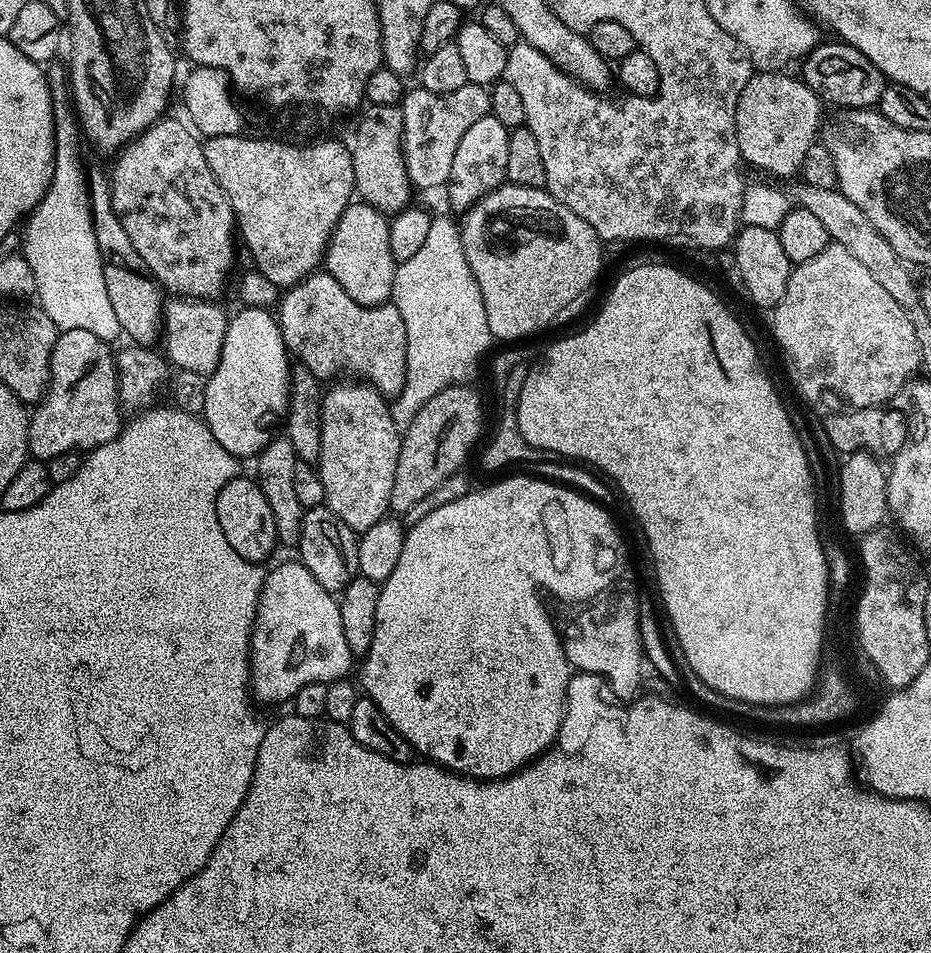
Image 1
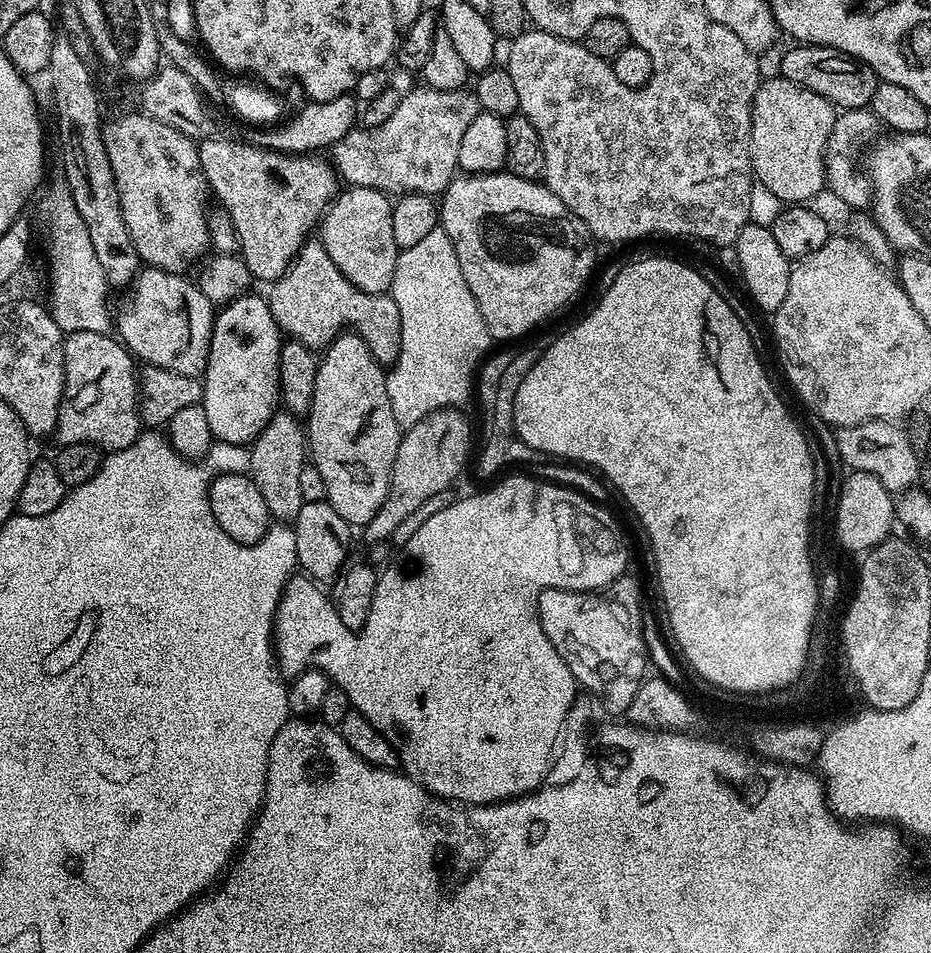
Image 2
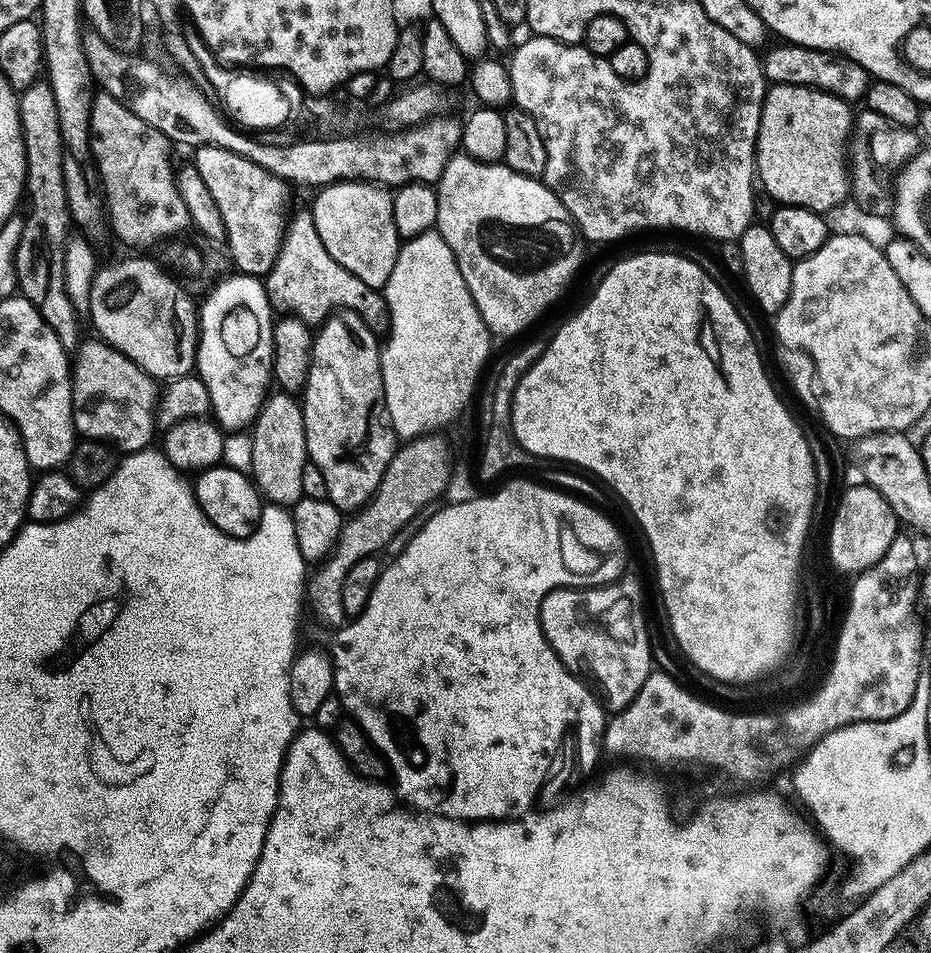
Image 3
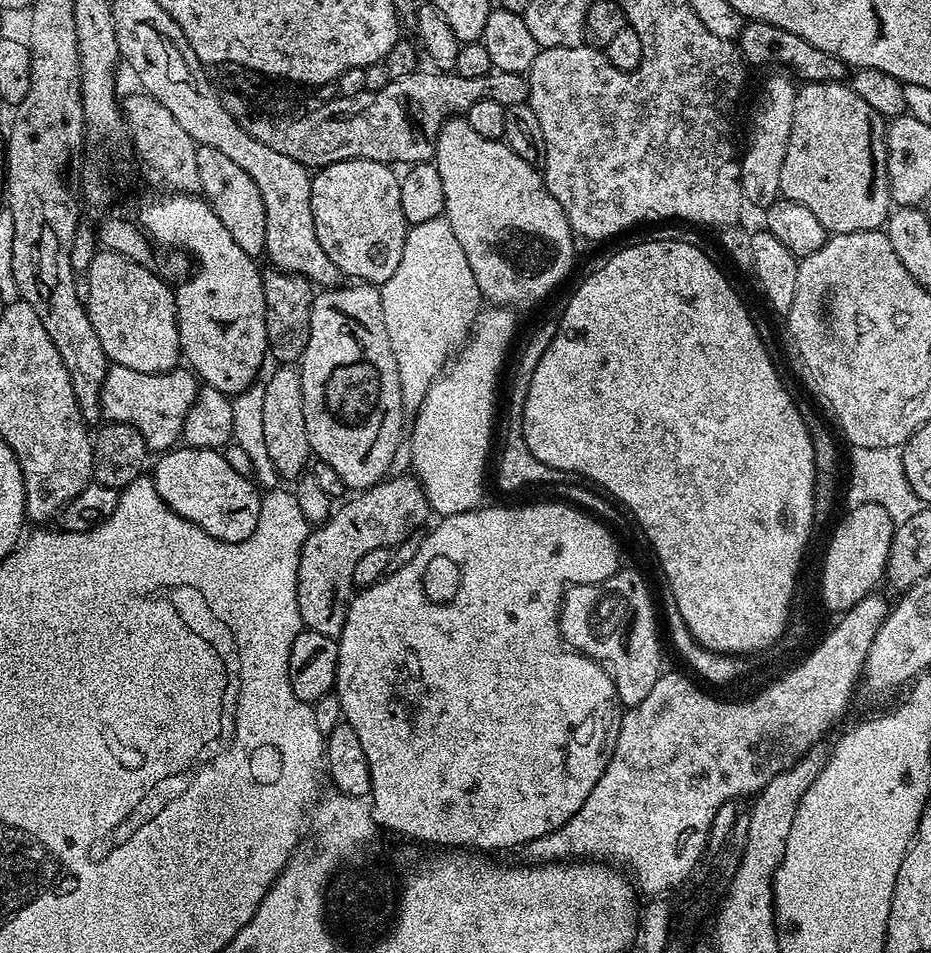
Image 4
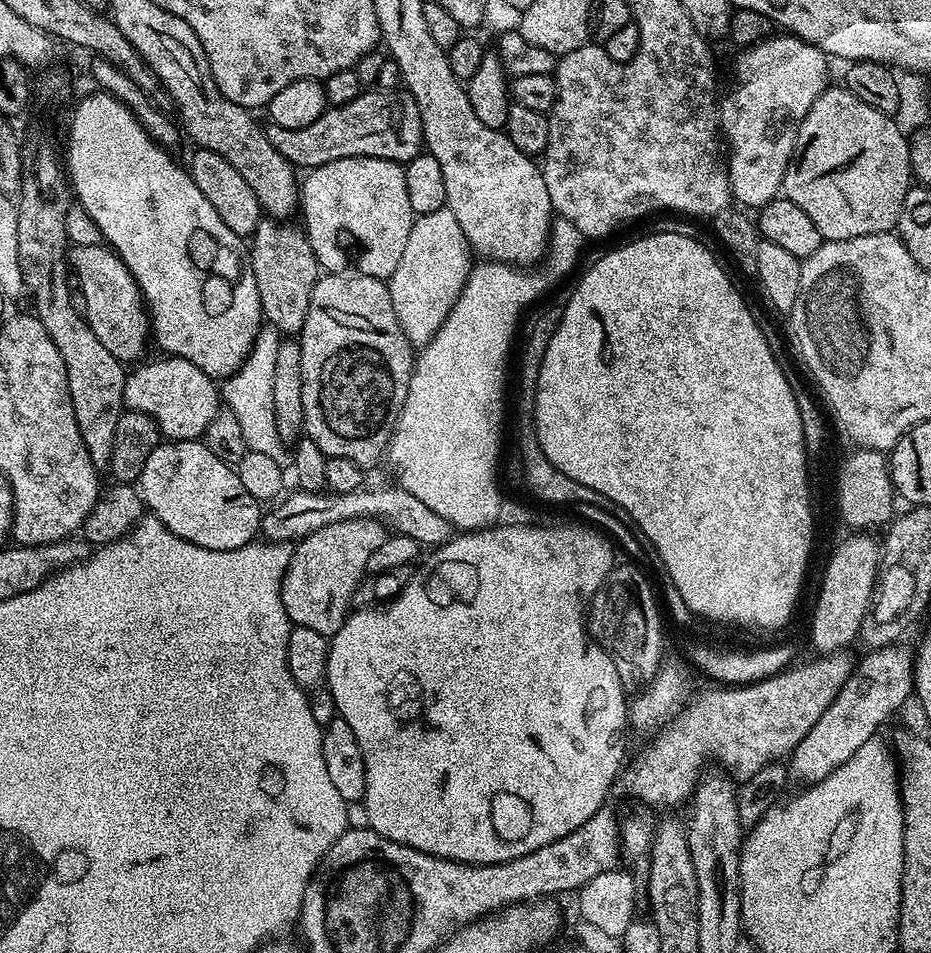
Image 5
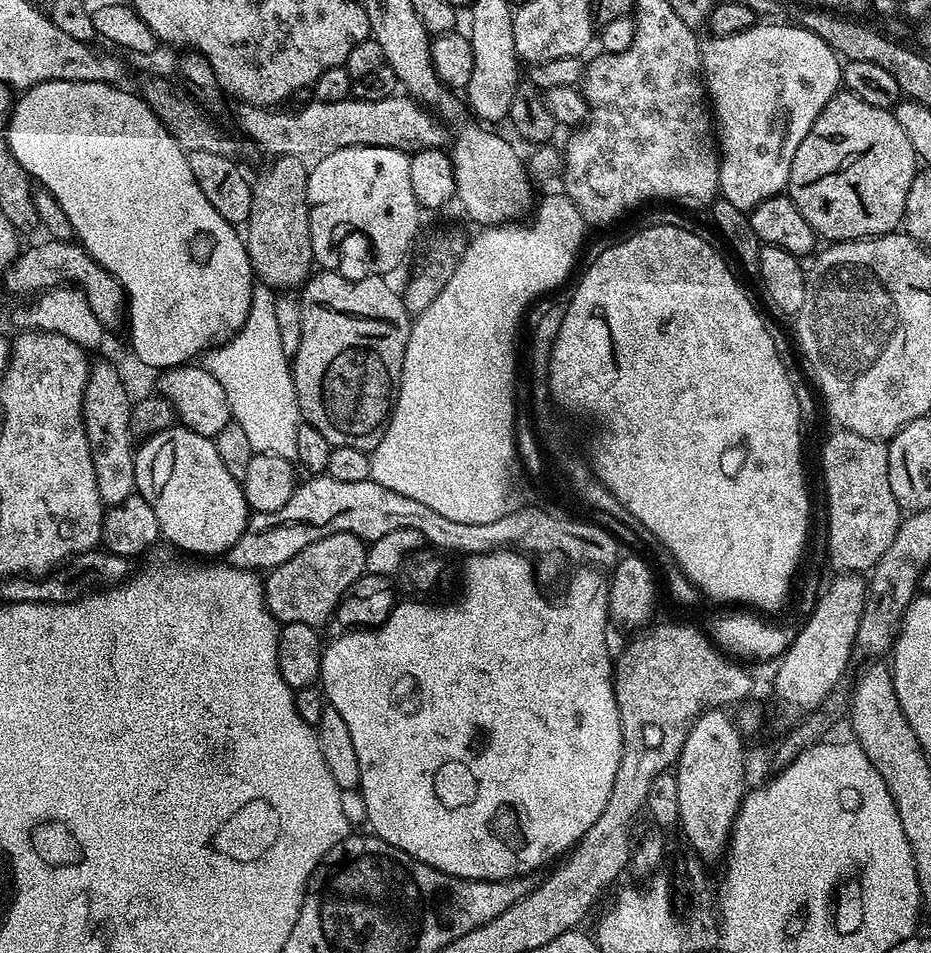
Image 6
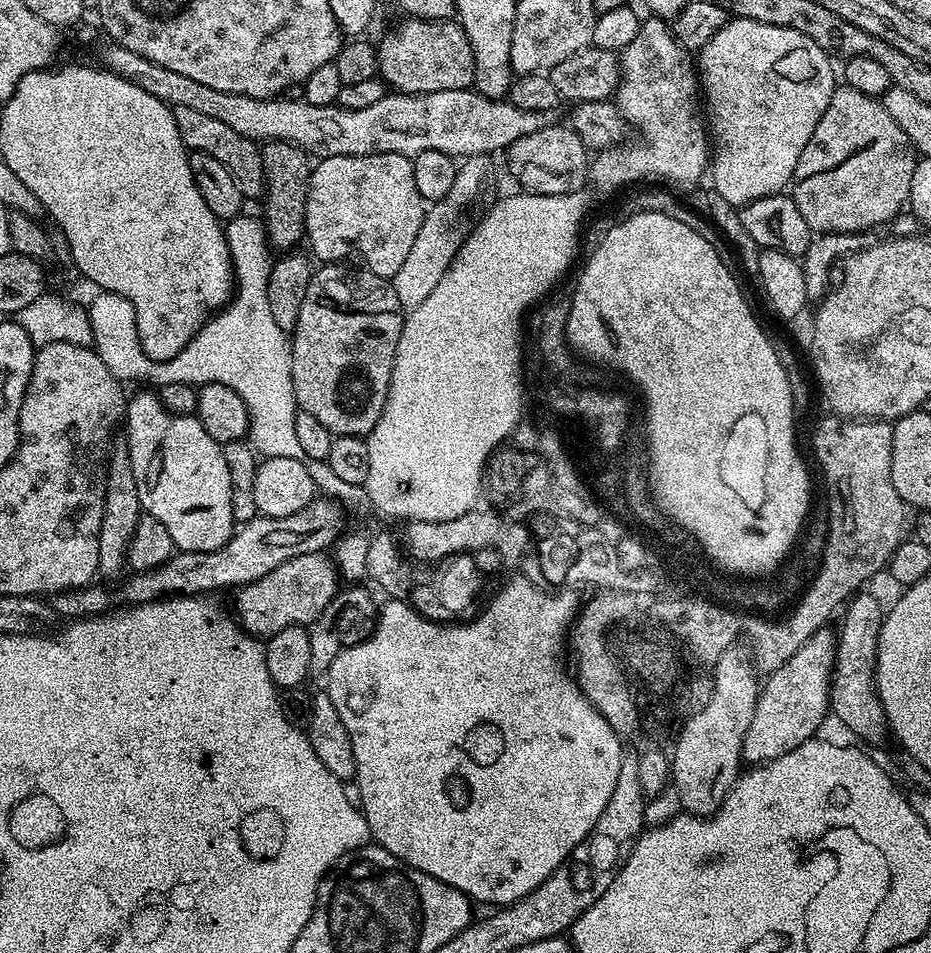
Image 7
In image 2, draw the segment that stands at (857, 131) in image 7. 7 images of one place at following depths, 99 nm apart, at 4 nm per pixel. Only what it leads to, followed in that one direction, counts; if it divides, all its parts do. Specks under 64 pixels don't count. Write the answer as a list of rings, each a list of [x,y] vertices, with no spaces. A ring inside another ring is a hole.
[[[765,79],[752,100],[752,138],[748,154],[752,157],[755,179],[772,196],[788,206],[800,206],[826,188],[824,147],[838,115],[826,98],[805,88],[799,89],[800,124],[796,121],[796,96],[787,80]]]

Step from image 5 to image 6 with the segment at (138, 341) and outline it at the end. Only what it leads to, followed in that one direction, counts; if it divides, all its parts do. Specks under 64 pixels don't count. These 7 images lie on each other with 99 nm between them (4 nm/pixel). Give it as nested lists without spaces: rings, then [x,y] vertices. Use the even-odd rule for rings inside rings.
[[[51,238],[45,240],[45,244],[36,244],[33,248],[25,247],[16,257],[16,261],[4,271],[2,280],[4,280],[5,290],[20,296],[31,286],[32,280],[48,280],[51,276],[56,279],[56,282],[78,282],[89,300],[91,309],[94,310],[95,317],[105,329],[112,330],[119,320],[121,323],[126,316],[123,286],[102,266],[98,266],[98,262],[94,262],[90,253],[85,248],[81,248],[79,243]]]

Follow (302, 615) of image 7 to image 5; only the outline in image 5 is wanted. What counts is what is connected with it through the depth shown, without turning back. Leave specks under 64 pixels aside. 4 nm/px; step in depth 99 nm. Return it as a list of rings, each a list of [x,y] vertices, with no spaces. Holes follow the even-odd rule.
[[[350,518],[342,522],[334,522],[330,526],[322,526],[322,530],[314,530],[309,536],[304,537],[292,548],[292,557],[288,563],[288,569],[284,571],[284,577],[280,583],[280,597],[282,606],[286,610],[288,619],[295,627],[310,627],[318,634],[331,638],[342,627],[349,615],[348,603],[360,584],[360,579],[368,572],[370,554],[382,546],[386,539],[385,525],[379,520],[370,518]]]

